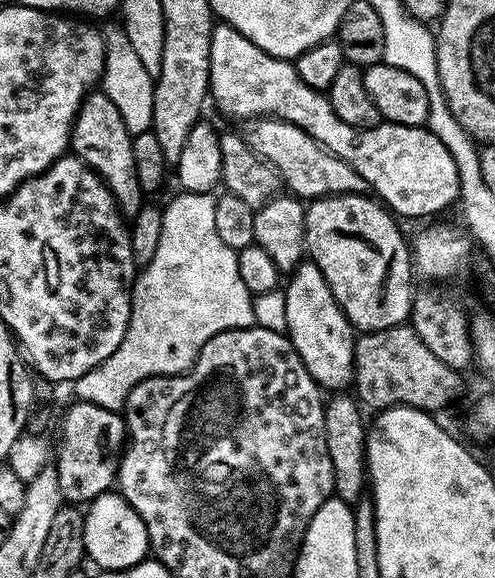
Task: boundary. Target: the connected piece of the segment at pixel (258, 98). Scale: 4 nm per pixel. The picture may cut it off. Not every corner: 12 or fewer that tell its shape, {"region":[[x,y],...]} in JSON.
{"region":[[230,24],[208,83],[228,117],[277,117],[346,159],[401,218],[460,196],[427,127],[359,129]]}

